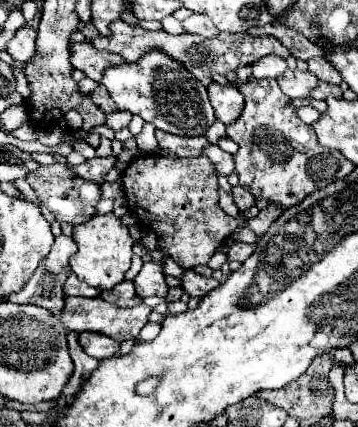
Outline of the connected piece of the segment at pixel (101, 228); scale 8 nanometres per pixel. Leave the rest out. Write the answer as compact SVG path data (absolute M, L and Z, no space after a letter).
M115 214L93 216L87 222L73 228L73 240L77 242L77 252L69 258L71 270L79 280L97 288L113 288L125 280L125 272L131 268L131 246L133 238L129 236L127 226Z

